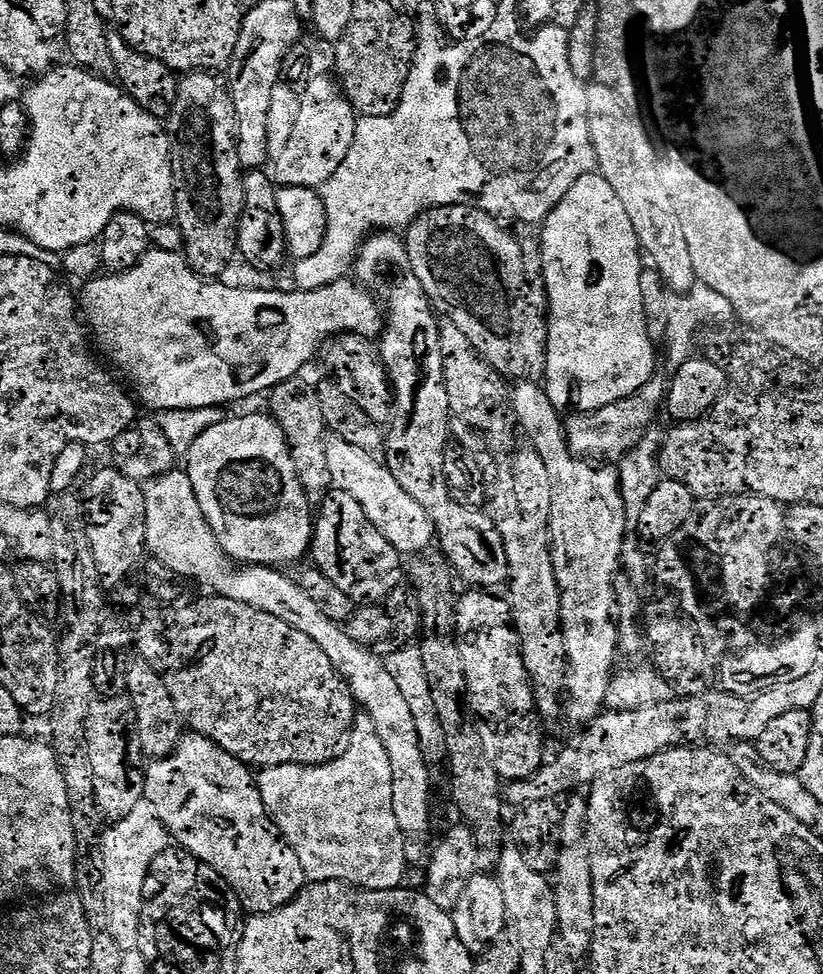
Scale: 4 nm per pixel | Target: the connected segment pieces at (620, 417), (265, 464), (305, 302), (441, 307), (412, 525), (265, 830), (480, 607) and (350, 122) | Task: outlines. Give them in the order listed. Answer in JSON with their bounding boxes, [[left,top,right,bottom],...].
[[566,374,669,458],[186,414,314,566],[82,250,382,411],[406,202,548,382],[325,435,437,554],[143,730,306,913],[456,590,545,782],[274,75,358,189]]

